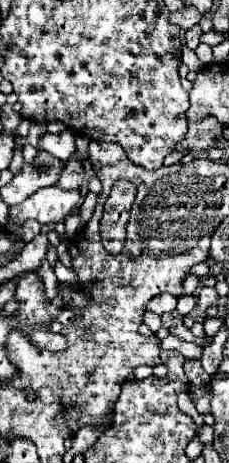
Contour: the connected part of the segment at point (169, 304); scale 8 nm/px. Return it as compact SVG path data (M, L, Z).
M164 293L153 297L153 299L151 299L151 303L147 305L147 309L161 316L166 312L171 312L175 310L177 302L177 297L174 297L173 295L168 293Z

